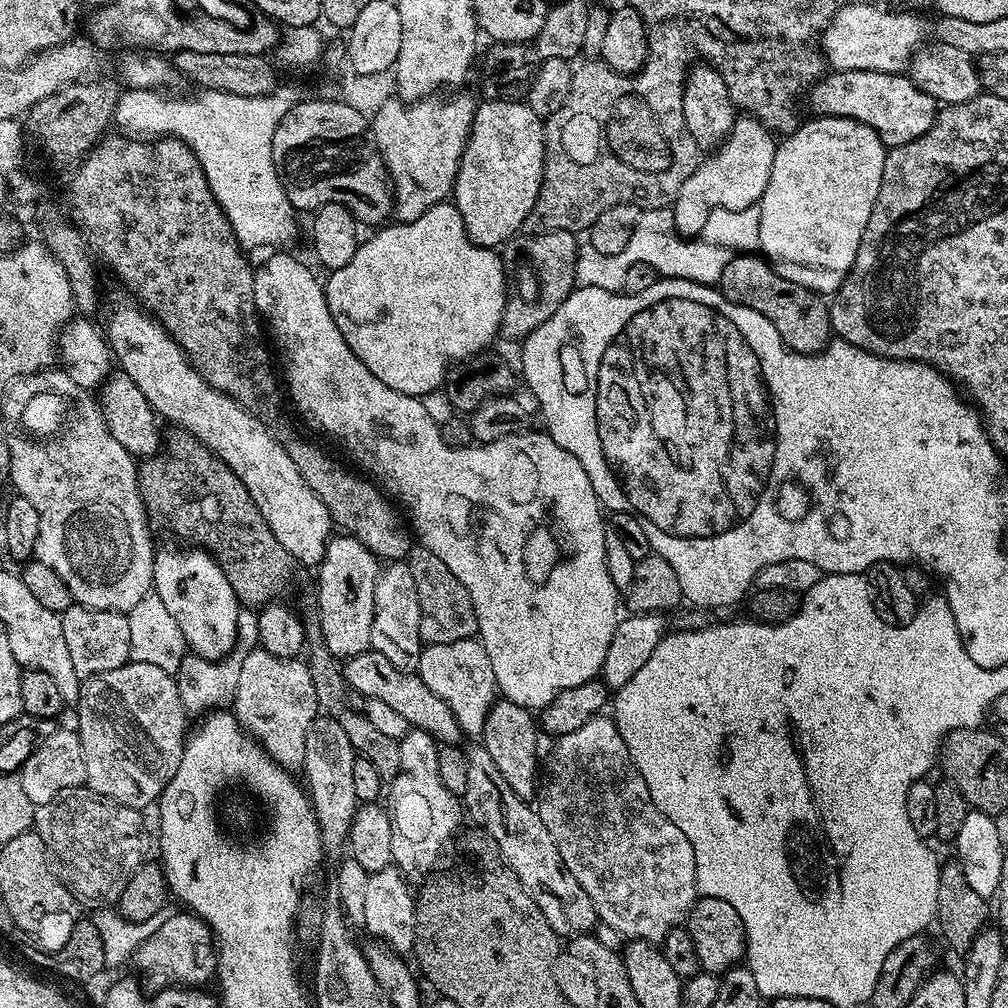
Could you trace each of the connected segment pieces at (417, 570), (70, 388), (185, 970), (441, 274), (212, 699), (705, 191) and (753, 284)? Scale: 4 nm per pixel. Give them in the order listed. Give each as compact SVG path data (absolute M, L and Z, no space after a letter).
M419 546L413 547L406 557L406 563L410 566L410 574L414 574L414 586L418 590L421 641L430 645L473 639L477 635L474 602L466 586L462 586L462 582L450 574L450 566L446 566L446 562L442 562L434 550Z
M45 370L36 372L33 376L21 378L12 385L10 391L3 397L4 400L4 432L8 441L8 474L10 484L16 487L19 495L30 498L30 502L38 510L38 542L34 553L35 559L41 560L50 570L58 574L67 584L73 601L79 607L93 608L95 612L122 612L128 614L138 602L149 596L154 588L154 551L152 552L152 532L148 529L150 517L144 511L144 503L140 498L140 488L136 485L138 464L134 457L128 453L110 434L104 420L101 406L94 399L93 393L82 386L76 385L64 370Z
M180 910L177 916L164 916L158 930L138 946L131 963L144 975L143 983L149 989L159 990L173 986L194 988L204 986L208 979L218 972L218 952L214 947L211 928L199 916Z
M451 202L435 204L431 210L422 214L414 222L405 224L392 222L373 232L376 233L365 244L364 241L357 243L354 258L350 258L350 262L346 262L346 266L331 269L327 273L328 280L323 281L324 297L330 306L330 314L338 326L342 338L348 343L350 350L354 350L356 357L364 363L366 370L370 370L370 374L374 374L374 378L386 382L386 386L390 386L390 390L398 390L407 396L421 398L428 392L437 391L445 383L450 362L463 362L475 356L477 352L485 351L491 345L488 343L494 338L497 339L506 299L504 262L493 249L483 248L472 243L472 239L466 234L462 214L458 214L456 205Z
M241 609L236 627L236 644L223 660L210 661L202 659L196 653L187 653L175 673L175 691L182 698L187 713L212 712L231 707L235 703L239 675L246 656L253 651L258 643L258 617L251 609Z
M748 114L741 115L732 125L732 129L729 130L723 143L711 154L705 155L708 157L705 160L703 157L697 163L694 174L690 174L690 178L686 178L686 182L682 182L682 190L678 190L674 207L671 209L677 229L684 234L699 234L702 226L706 224L706 218L710 218L710 214L715 208L757 207L766 190L766 182L770 182L770 170L774 170L777 143L777 137L769 132L759 120Z
M741 254L730 258L720 275L718 292L733 304L746 306L749 312L762 314L763 319L770 318L774 330L778 330L793 352L815 354L828 347L833 335L829 301L819 292L798 286L798 282L790 282L790 278L782 278L763 255Z

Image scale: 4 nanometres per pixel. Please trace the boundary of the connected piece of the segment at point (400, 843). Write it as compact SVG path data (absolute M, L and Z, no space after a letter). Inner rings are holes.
M410 730L400 739L402 766L396 777L386 788L386 807L392 823L392 858L395 867L404 873L409 881L416 882L435 873L448 848L448 843L460 828L460 819L466 816L461 797L450 794L442 786L438 774L440 748L429 732Z

